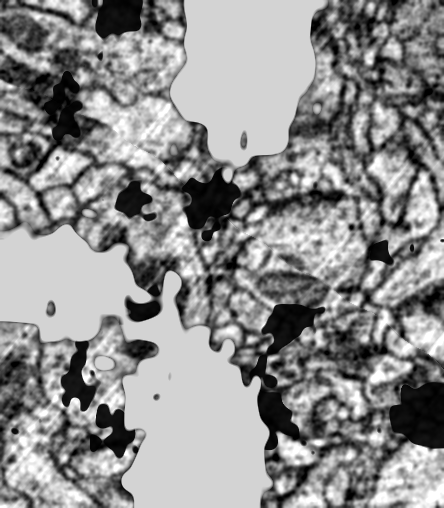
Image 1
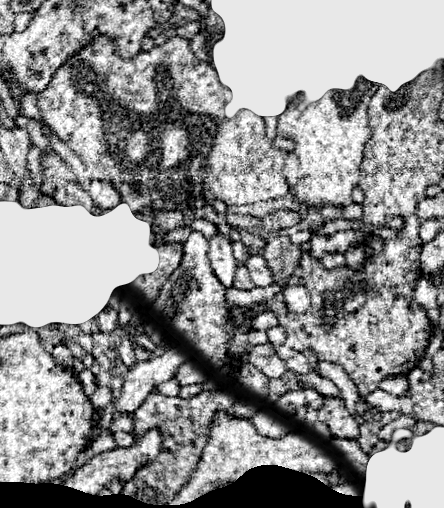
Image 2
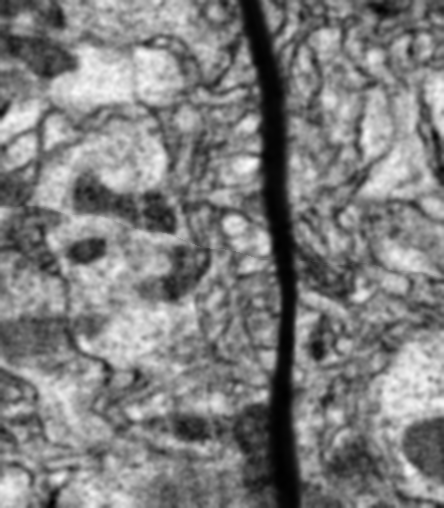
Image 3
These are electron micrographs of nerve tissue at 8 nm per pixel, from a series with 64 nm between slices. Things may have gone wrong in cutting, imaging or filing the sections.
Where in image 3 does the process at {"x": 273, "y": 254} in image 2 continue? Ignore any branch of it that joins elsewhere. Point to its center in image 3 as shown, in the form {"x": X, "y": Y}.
{"x": 226, "y": 114}

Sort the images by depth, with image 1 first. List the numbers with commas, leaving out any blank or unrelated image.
1, 3, 2

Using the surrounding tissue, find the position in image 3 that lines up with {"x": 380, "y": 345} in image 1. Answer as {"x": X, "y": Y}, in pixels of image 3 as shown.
{"x": 322, "y": 254}

